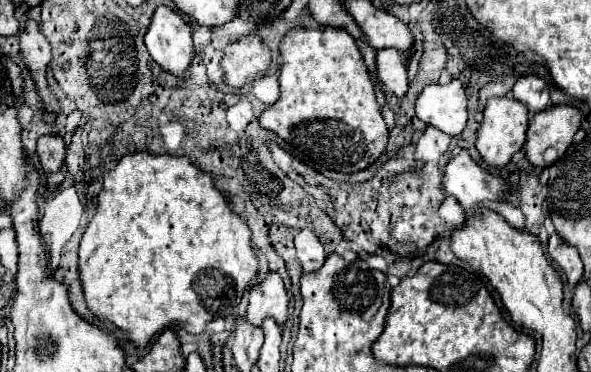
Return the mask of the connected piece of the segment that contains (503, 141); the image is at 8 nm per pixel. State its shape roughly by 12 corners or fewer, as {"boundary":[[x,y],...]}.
{"boundary":[[489,98],[475,148],[495,168],[523,148],[527,110]]}

